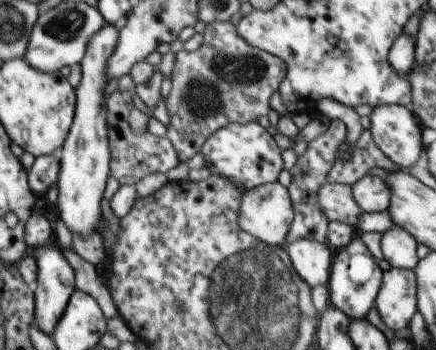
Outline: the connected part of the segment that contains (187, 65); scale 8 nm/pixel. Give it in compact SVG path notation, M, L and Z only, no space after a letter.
M229 20L214 21L199 27L204 34L203 44L193 52L181 50L176 53L171 78L171 91L167 97L167 108L171 124L167 126L167 137L171 140L179 162L186 162L200 152L210 135L227 124L245 125L256 122L271 111L271 96L283 80L284 64L279 57L249 45L239 35L238 29Z

